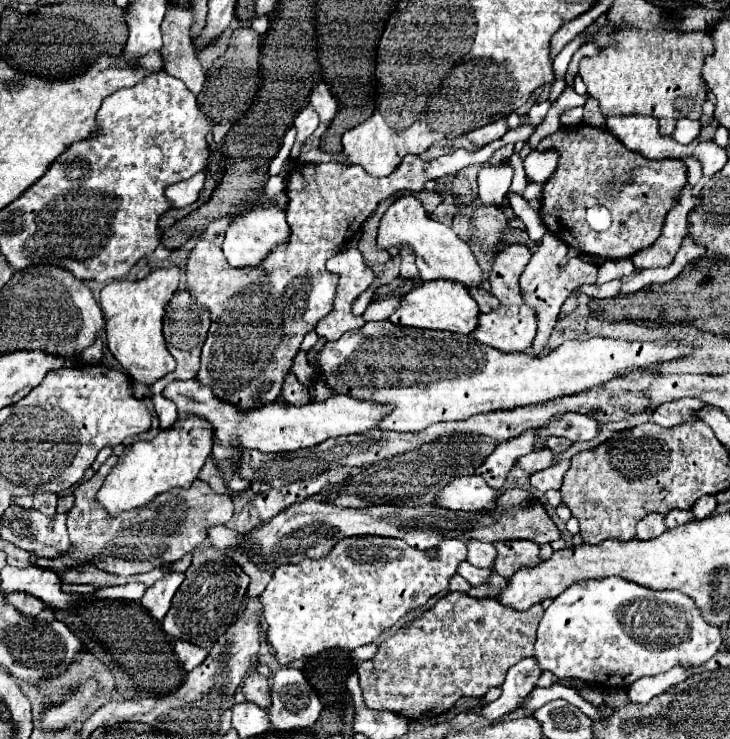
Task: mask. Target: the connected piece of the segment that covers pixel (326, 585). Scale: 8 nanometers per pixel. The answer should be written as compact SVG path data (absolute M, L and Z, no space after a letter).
M356 536L340 542L324 560L304 560L300 564L284 564L276 568L272 582L260 594L264 618L268 622L268 644L280 666L288 666L302 656L314 656L328 648L354 650L372 642L382 630L390 628L408 610L426 604L432 596L444 594L450 576L456 574L460 560L466 560L466 544L456 538L442 540L434 556L416 550L404 540L382 536Z

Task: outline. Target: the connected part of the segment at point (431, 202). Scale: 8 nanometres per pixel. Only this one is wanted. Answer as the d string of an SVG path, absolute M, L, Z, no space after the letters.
M420 190L420 194L416 194L420 198L420 202L424 204L424 210L428 214L432 214L436 210L436 206L442 202L442 196L436 194L436 192L430 192L430 190Z

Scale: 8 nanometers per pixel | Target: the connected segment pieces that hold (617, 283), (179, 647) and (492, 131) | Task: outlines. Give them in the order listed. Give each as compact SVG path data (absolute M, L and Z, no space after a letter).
M616 278L612 282L606 282L606 284L592 284L592 286L580 286L578 288L580 292L592 296L592 298L614 298L620 294L622 290L622 280Z
M180 638L176 640L174 650L176 650L176 654L178 654L184 670L188 670L188 672L192 668L196 668L198 664L202 664L204 658L208 656L208 650L206 648L200 648L200 646L196 646L196 644L188 642L188 640L180 640Z
M500 118L500 120L496 120L496 122L490 122L490 124L478 128L478 130L468 132L466 136L468 136L468 140L470 140L474 146L480 148L480 146L484 146L484 144L496 140L496 138L502 138L502 136L506 134L506 130L508 130L506 118Z

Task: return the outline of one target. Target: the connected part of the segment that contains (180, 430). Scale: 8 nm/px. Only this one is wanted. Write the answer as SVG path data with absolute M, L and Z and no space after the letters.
M178 416L176 428L162 430L154 440L148 442L138 440L124 450L118 464L112 468L102 488L98 490L96 500L110 516L120 516L122 512L148 504L162 492L172 488L190 488L200 468L204 466L204 460L212 452L212 444L212 428L208 428L204 420L180 420Z

